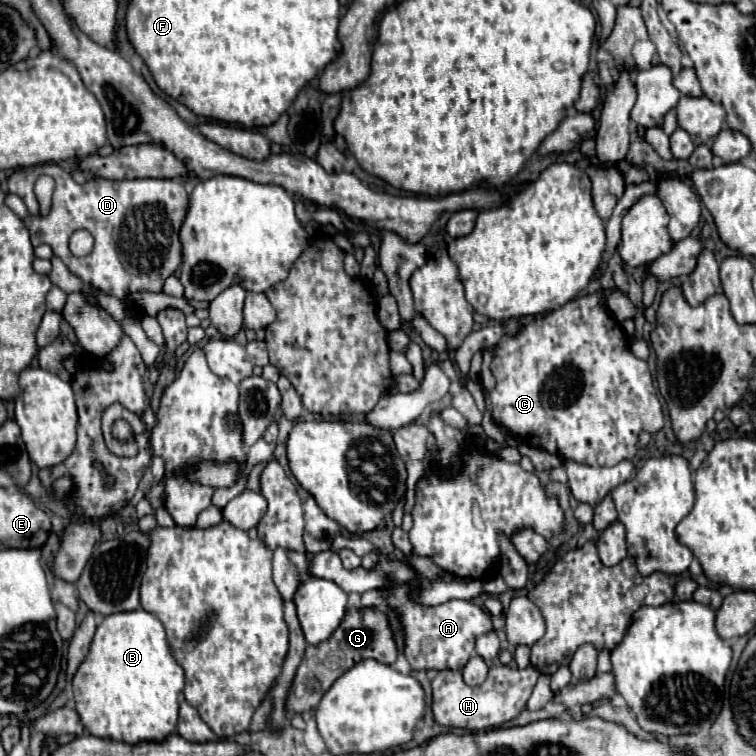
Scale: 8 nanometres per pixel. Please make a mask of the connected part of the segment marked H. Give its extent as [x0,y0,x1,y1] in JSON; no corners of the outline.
[432,666,540,730]

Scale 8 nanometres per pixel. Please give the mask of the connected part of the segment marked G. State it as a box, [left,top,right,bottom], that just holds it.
[286,608,398,714]

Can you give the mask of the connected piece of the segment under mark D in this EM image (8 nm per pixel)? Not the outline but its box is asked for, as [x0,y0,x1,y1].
[8,164,188,314]

